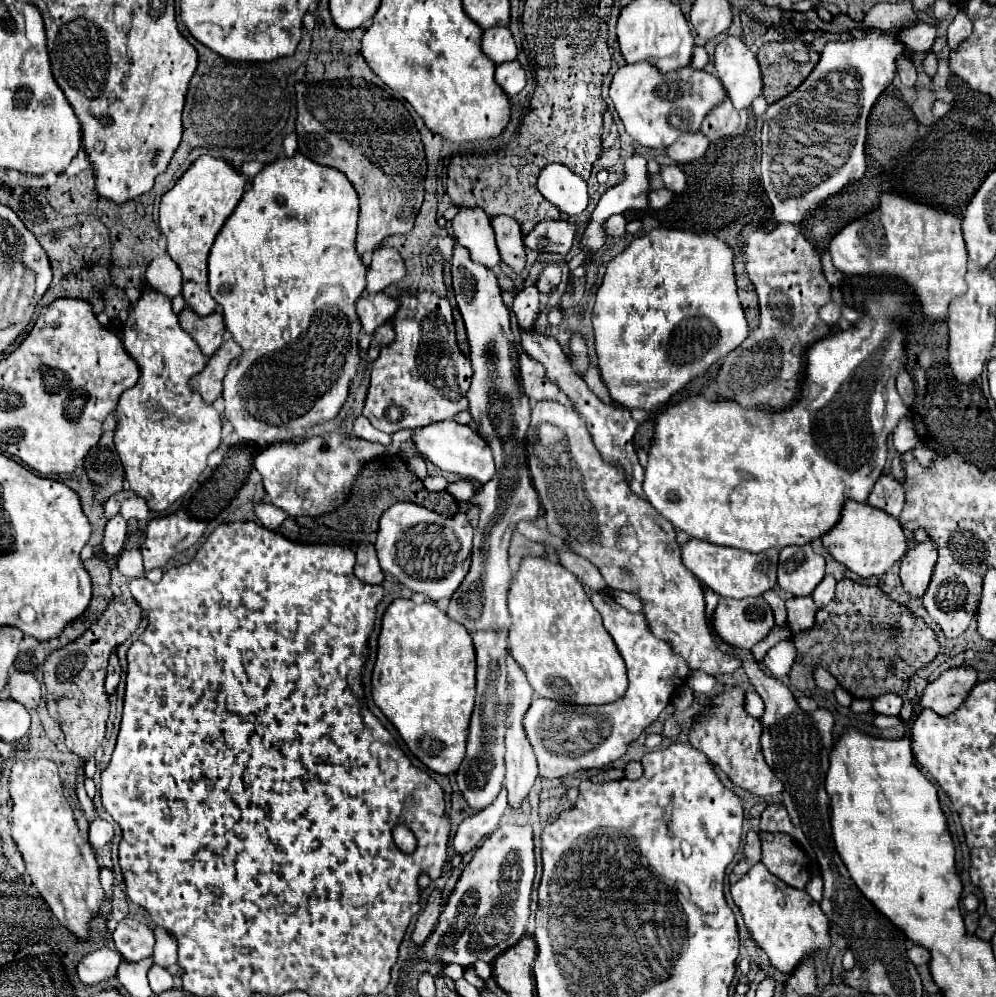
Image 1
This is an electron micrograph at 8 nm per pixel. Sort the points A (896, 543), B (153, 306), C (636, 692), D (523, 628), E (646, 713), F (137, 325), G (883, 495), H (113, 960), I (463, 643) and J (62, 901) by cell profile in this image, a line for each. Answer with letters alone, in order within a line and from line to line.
A
B F
C E
D
G
H
I
J

